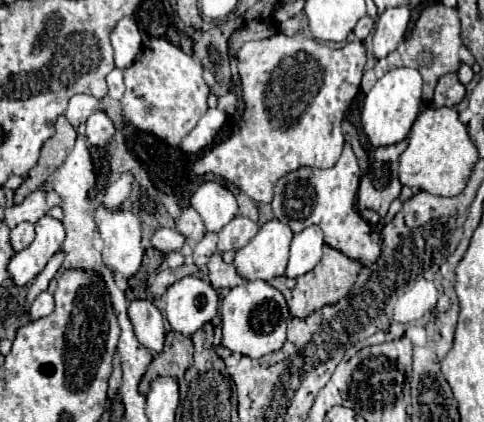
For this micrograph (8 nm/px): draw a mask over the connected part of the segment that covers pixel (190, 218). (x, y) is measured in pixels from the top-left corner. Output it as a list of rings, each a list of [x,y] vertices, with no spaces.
[[[186,208],[186,210],[182,212],[182,216],[180,216],[178,222],[176,222],[176,230],[178,230],[180,234],[184,234],[190,242],[198,242],[198,240],[202,240],[204,234],[206,234],[206,228],[204,228],[204,224],[202,224],[202,218],[198,216],[198,212],[196,212],[194,208]]]

